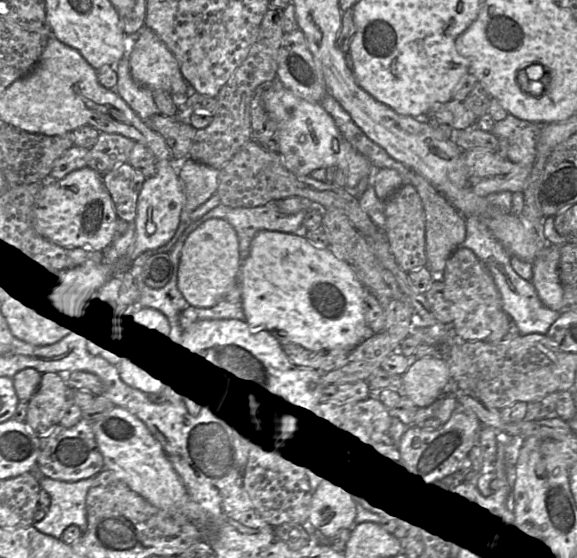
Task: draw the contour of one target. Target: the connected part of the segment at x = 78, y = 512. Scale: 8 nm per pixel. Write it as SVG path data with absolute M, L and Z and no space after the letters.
M38 477L40 487L50 495L51 503L46 516L41 521L34 522L33 527L56 539L61 539L64 530L70 525L78 526L82 532L85 532L87 529L86 496L93 479L90 477L77 482L64 482L47 477Z

